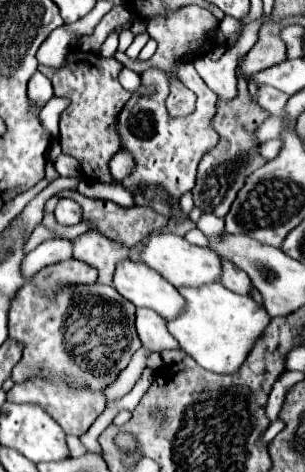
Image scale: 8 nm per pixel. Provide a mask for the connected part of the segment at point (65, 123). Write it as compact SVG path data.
M75 48L73 52L67 54L63 66L59 68L49 68L49 66L39 66L39 72L45 74L55 90L55 96L69 98L69 106L61 112L59 128L61 128L61 150L63 154L69 154L79 160L83 172L91 180L101 180L101 182L115 182L109 174L109 160L115 152L119 152L121 142L119 134L115 128L117 114L125 106L125 102L131 96L137 94L153 94L153 86L139 88L137 92L129 92L119 84L119 72L121 64L115 58L97 58L97 54L87 54Z

